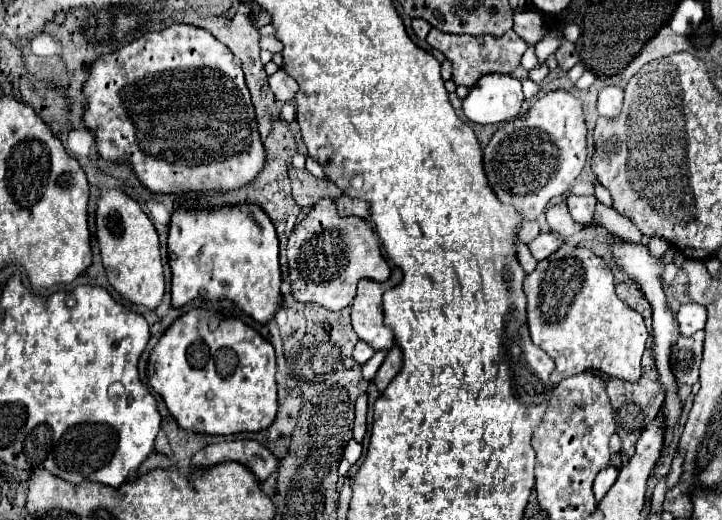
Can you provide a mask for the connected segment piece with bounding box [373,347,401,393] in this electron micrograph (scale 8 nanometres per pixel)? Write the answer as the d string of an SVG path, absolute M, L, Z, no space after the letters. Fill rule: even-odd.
M393 347L387 353L383 365L379 367L379 371L377 371L375 379L373 379L375 387L379 389L379 393L383 393L387 389L387 385L393 381L393 377L399 373L399 369L401 369L401 351L397 347Z

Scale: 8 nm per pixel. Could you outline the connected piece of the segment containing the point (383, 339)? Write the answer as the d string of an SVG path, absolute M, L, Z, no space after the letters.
M395 267L391 277L383 283L363 279L357 285L357 295L351 305L351 321L357 337L365 343L369 343L375 351L389 351L393 347L393 335L383 325L383 309L381 309L381 297L387 289L401 283L403 273Z

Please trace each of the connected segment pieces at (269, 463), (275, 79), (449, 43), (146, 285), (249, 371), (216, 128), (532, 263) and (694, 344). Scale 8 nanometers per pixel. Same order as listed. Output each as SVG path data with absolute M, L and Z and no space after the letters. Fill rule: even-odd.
M237 439L237 441L223 441L223 443L207 445L205 449L193 455L191 467L209 469L225 461L237 461L245 465L247 469L255 473L259 481L265 481L279 467L279 459L269 449L265 449L263 445L251 439Z
M277 71L277 73L269 75L269 89L273 89L277 101L287 103L287 101L291 101L293 95L297 93L297 83L295 83L293 77Z
M431 29L427 35L427 43L431 47L439 49L453 63L453 81L457 85L465 85L469 89L483 75L489 75L489 73L511 75L519 67L521 57L527 51L525 41L515 31L507 31L501 37L493 37L493 35L473 37L473 35L449 35L449 33L441 33L439 29Z
M103 189L97 203L95 227L101 247L101 259L111 287L119 291L119 295L127 301L155 311L161 305L165 293L159 237L149 217L141 211L139 203L127 197L121 189Z
M189 311L179 317L163 333L147 363L149 385L163 399L169 415L183 431L201 435L237 435L267 429L277 415L275 373L277 365L273 345L257 331L235 319L223 319L217 327L213 327L213 315L199 315L199 311Z
M171 25L163 31L157 33L149 33L143 35L141 39L121 47L119 51L107 53L97 57L91 63L91 69L83 81L83 97L85 97L85 109L83 109L83 123L89 131L95 133L95 145L97 145L97 155L105 161L115 161L115 163L125 163L129 165L129 169L137 175L139 183L155 193L155 195L177 195L175 197L175 205L183 207L183 209L203 209L203 201L209 195L221 195L221 193L229 193L235 189L241 189L245 185L249 185L251 181L255 181L255 177L263 171L265 163L267 163L267 151L261 143L261 135L257 129L257 119L255 119L255 109L251 103L251 95L249 89L245 85L243 79L243 69L235 63L233 53L221 43L217 41L207 29L199 29L193 25Z
M519 243L517 247L519 247L519 249L517 249L517 257L519 257L521 267L523 267L527 273L531 273L531 271L537 267L537 261L533 259L533 255L531 255L531 251L529 251L529 247L527 247L525 243Z
M699 331L691 337L679 337L679 341L673 345L671 367L679 383L695 385L699 381L703 339L705 339L705 333Z

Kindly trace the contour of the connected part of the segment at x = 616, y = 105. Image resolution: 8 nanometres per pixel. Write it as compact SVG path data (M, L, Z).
M605 87L599 93L599 103L601 107L597 107L599 115L603 117L617 117L621 113L621 105L623 105L623 89L621 87Z

